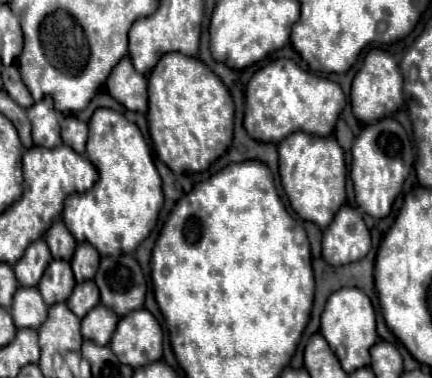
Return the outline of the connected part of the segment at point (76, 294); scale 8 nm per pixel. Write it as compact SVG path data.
M83 283L75 285L71 297L67 299L67 307L69 307L79 319L83 319Z

